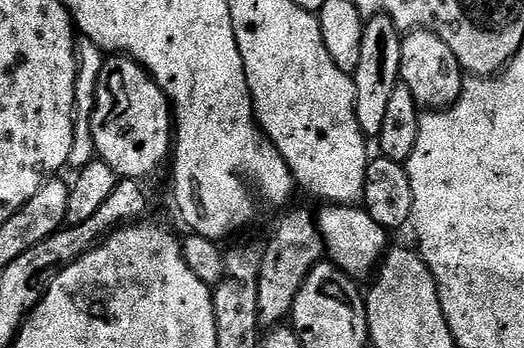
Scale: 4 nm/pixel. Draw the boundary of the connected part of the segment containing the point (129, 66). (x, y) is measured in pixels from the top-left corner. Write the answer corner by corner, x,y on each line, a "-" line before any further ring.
112,55
105,60
96,84
92,138
95,156
106,162
120,179
148,179
164,160
169,160
174,145
174,113
168,104
168,96
158,87
158,83
154,83
150,74
130,57

